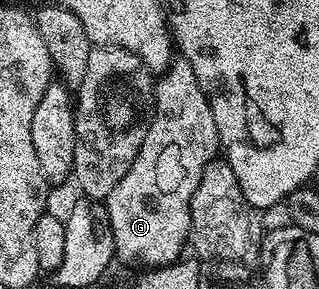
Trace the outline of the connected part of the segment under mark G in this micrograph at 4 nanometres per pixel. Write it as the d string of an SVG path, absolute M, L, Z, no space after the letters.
M172 60L170 68L154 82L154 86L151 122L137 151L137 159L133 159L133 167L125 171L125 179L121 179L121 183L117 183L117 187L113 187L105 198L109 223L113 227L115 256L127 265L143 265L139 267L171 265L180 260L182 253L179 252L183 244L188 244L191 235L193 191L197 191L197 183L201 183L203 172L216 160L221 149L217 123L213 123L213 111L205 91L201 91L201 83L197 83L197 75L193 75L193 67L189 67L187 61Z

